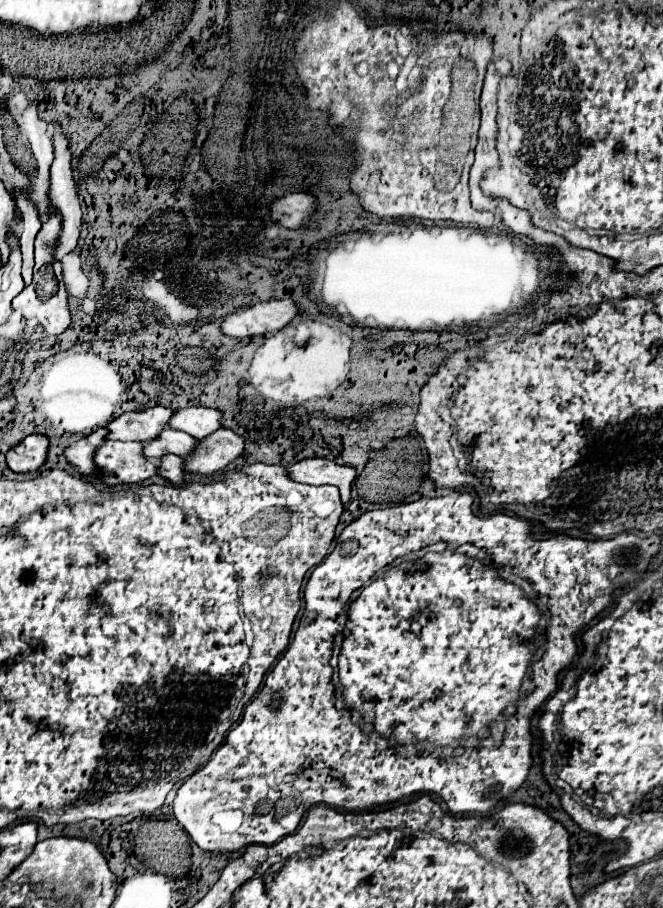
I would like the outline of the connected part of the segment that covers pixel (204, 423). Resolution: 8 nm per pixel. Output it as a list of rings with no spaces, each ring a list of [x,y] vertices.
[[[187,407],[187,409],[179,409],[171,417],[169,425],[177,431],[185,431],[193,435],[195,439],[205,439],[205,435],[211,435],[213,431],[223,427],[221,419],[223,419],[223,411],[219,409]]]

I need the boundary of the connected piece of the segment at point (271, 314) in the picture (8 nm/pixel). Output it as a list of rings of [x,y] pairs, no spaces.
[[[273,299],[265,303],[257,303],[253,307],[231,313],[223,321],[223,333],[231,337],[249,337],[263,335],[269,331],[279,331],[293,317],[299,317],[301,309],[291,299]]]

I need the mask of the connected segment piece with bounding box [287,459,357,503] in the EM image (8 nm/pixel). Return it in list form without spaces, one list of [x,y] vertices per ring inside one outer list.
[[[303,459],[287,467],[291,479],[307,485],[335,485],[341,491],[341,501],[349,503],[351,483],[355,479],[355,469],[351,465],[339,465],[329,459]]]

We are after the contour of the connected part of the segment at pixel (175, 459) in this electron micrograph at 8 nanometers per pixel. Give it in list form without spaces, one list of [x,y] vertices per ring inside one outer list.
[[[165,455],[161,459],[161,465],[159,465],[159,475],[169,479],[171,483],[175,485],[183,485],[185,483],[185,459],[179,457],[179,455]]]

